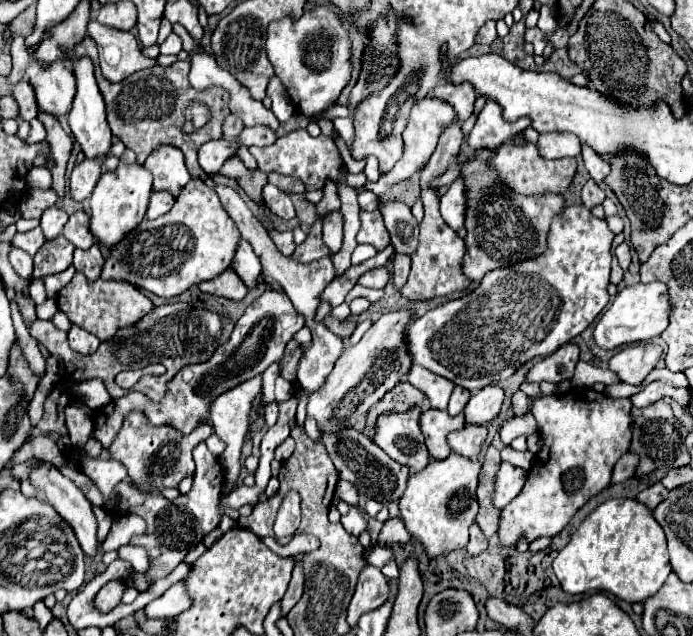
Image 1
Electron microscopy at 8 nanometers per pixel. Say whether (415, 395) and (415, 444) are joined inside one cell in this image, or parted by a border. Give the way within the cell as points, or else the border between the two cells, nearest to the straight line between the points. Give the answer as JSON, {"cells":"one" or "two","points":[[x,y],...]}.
{"cells":"two","points":[[372,431],[374,429],[374,421],[376,421],[376,417],[379,414],[384,414],[385,412],[403,413],[421,404]]}

